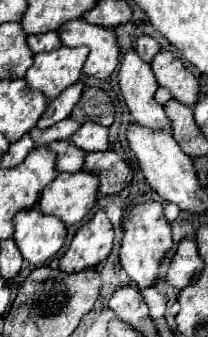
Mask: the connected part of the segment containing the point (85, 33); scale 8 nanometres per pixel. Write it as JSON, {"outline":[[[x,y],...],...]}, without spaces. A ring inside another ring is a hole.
{"outline":[[[75,19],[59,27],[63,45],[87,45],[91,49],[85,73],[97,79],[107,79],[119,63],[119,43],[113,29],[91,25],[85,19]]]}

